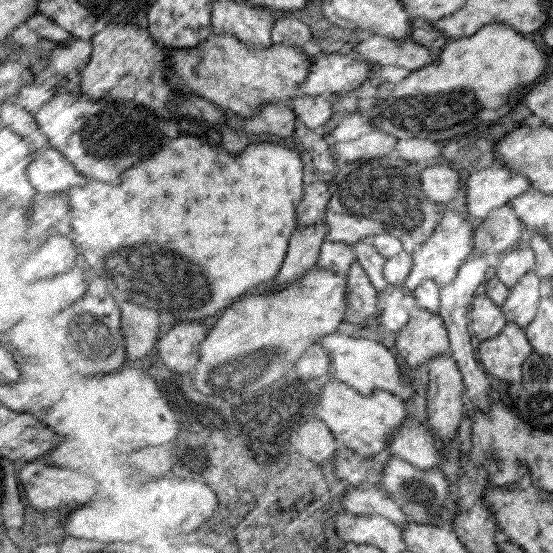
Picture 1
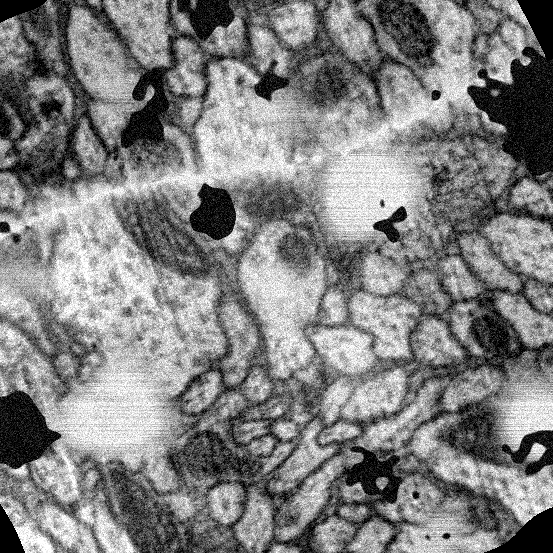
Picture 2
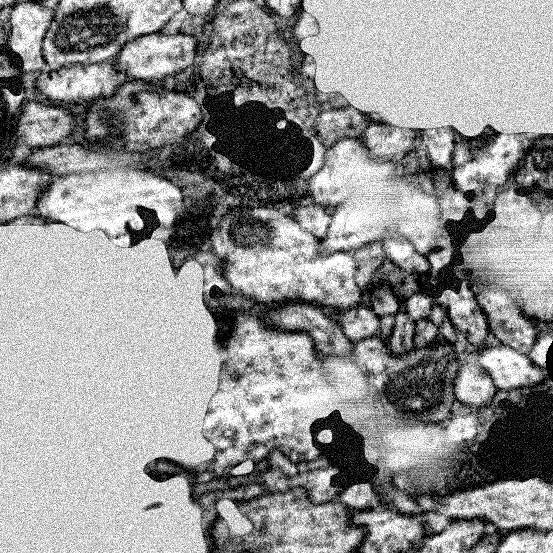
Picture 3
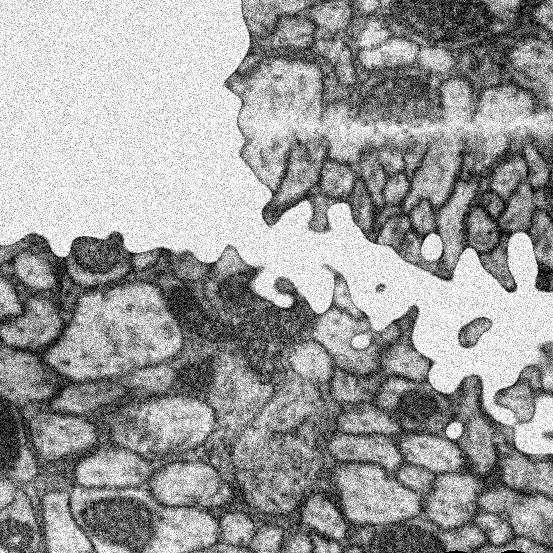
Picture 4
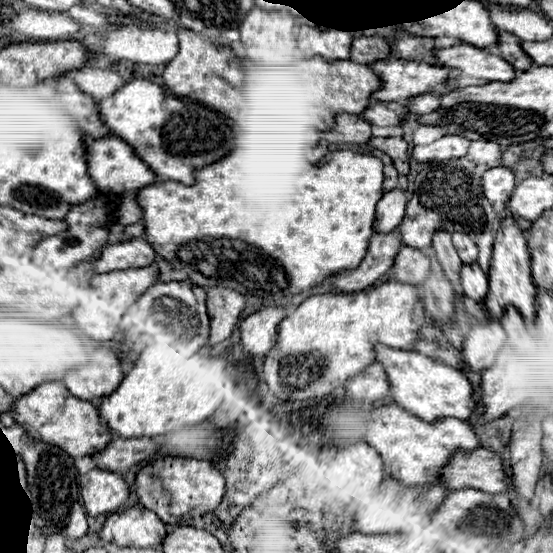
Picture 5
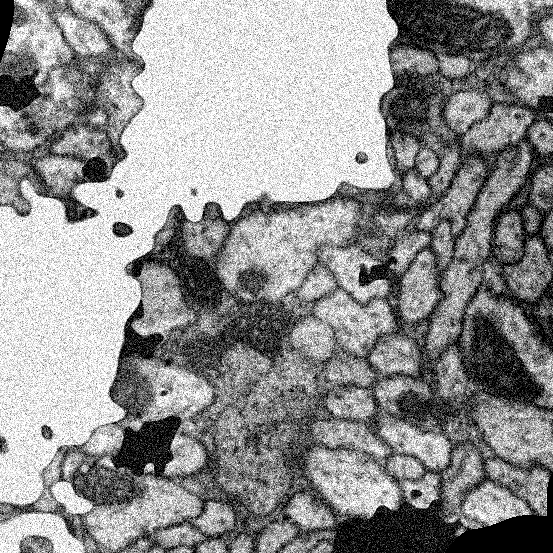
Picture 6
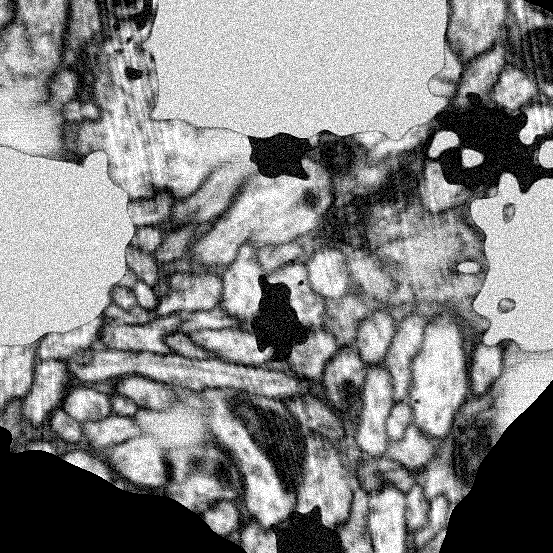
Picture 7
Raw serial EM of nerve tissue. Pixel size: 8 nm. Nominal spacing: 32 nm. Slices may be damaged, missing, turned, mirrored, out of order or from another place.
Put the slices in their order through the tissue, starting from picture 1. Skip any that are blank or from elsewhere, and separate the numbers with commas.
1, 4, 5, 3, 2, 6, 7

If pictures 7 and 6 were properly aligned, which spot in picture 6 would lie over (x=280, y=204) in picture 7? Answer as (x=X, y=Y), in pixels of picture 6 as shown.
(x=265, y=258)

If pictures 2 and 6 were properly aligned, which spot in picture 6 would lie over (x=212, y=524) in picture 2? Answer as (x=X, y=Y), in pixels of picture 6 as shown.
(x=485, y=86)

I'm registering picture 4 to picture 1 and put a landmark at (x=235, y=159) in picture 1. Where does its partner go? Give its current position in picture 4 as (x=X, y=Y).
(x=245, y=79)

